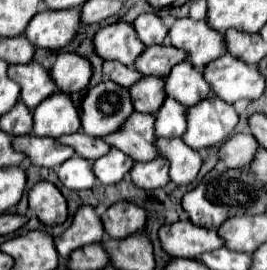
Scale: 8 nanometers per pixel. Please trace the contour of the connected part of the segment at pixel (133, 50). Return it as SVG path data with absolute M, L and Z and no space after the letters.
M117 21L113 25L103 27L95 35L93 43L95 43L95 51L103 59L121 61L125 65L133 65L135 59L147 49L137 37L135 27L127 21Z

